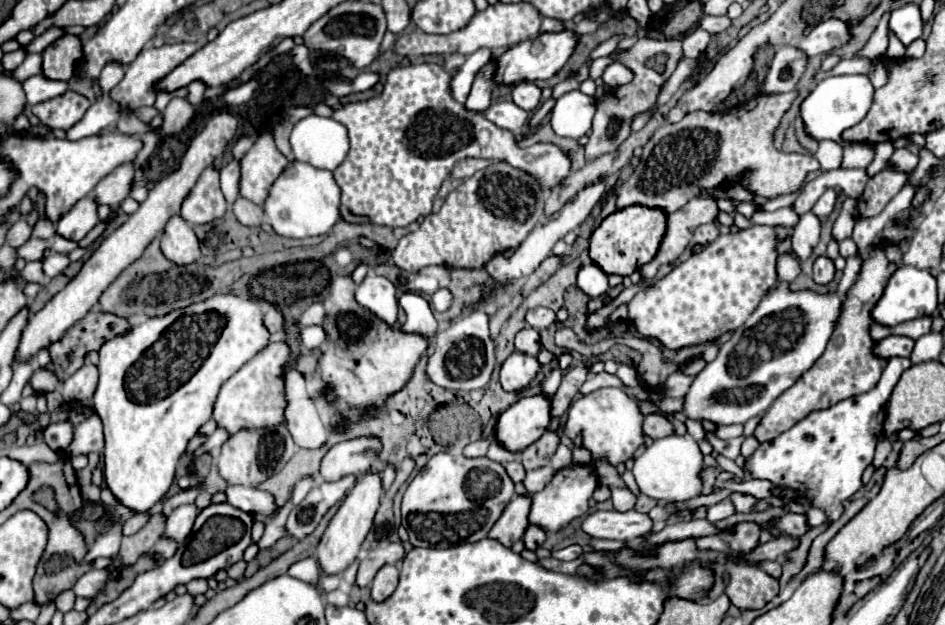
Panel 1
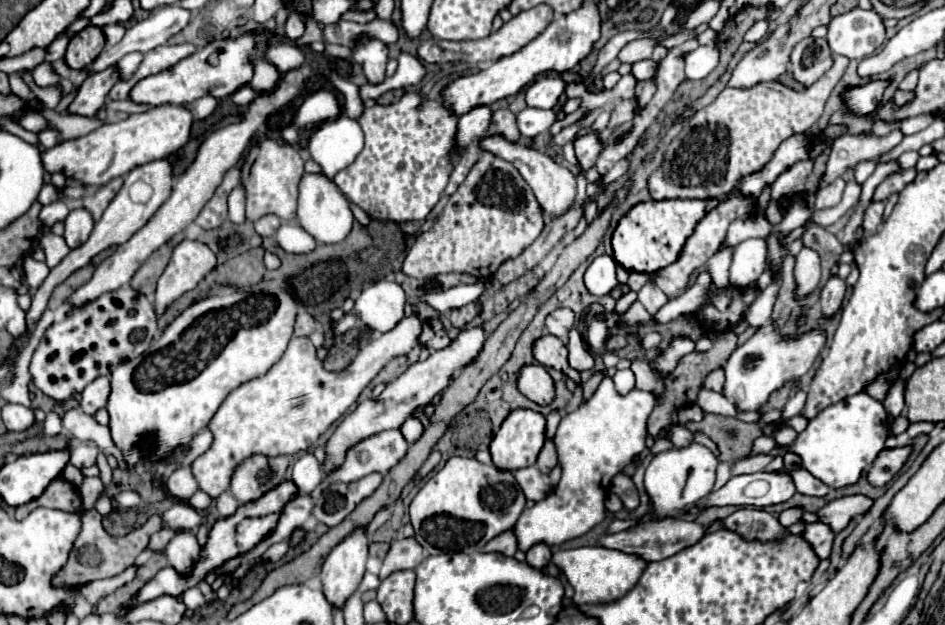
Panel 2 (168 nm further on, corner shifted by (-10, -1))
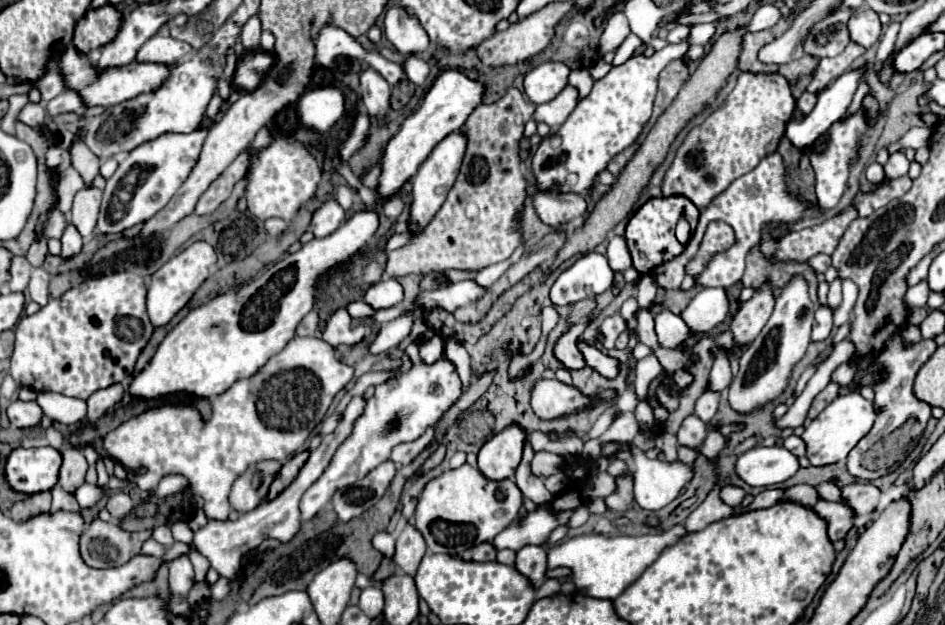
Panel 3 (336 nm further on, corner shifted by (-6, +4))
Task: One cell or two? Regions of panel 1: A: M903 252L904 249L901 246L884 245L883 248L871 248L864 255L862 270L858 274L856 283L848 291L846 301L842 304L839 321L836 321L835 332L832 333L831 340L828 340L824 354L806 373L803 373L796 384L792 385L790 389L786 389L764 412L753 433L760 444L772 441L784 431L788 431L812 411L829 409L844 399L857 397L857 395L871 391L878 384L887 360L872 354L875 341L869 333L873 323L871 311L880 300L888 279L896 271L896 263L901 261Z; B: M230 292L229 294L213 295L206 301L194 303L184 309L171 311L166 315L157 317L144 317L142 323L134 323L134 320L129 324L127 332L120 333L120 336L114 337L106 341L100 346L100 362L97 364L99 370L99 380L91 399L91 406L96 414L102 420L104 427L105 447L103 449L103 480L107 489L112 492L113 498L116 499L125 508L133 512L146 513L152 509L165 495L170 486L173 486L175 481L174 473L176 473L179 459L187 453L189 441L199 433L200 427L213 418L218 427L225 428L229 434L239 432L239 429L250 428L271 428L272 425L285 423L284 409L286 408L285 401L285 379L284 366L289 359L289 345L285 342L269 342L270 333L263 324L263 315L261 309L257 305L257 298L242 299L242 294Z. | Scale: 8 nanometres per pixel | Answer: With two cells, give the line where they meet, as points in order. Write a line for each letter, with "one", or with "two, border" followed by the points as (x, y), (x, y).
A: one
B: two, border (268, 341), (221, 385), (213, 402), (212, 417)

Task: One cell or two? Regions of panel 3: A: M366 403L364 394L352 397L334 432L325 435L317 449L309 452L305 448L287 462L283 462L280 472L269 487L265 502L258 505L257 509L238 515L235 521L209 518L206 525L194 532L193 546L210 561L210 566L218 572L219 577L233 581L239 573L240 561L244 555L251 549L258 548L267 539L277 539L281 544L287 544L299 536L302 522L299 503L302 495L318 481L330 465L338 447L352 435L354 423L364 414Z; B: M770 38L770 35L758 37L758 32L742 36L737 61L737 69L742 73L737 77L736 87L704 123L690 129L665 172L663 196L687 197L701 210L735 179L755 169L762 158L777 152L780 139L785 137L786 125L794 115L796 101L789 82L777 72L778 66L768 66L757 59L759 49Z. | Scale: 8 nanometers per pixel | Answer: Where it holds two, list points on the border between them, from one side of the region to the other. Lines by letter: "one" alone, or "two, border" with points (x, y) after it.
A: two, border (309, 452), (296, 476), (275, 497), (265, 501)
B: two, border (742, 72), (759, 72), (776, 72)

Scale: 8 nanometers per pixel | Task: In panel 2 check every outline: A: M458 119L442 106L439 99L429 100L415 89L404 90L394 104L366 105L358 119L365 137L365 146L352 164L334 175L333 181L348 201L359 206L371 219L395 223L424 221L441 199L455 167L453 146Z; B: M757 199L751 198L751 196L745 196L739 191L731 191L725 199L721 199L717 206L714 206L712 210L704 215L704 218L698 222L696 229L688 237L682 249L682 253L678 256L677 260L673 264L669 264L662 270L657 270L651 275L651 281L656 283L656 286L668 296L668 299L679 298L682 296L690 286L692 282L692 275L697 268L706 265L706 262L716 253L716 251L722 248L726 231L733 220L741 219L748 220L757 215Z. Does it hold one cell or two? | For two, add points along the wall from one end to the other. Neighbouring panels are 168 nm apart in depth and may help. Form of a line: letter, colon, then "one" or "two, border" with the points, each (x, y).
A: one
B: one

